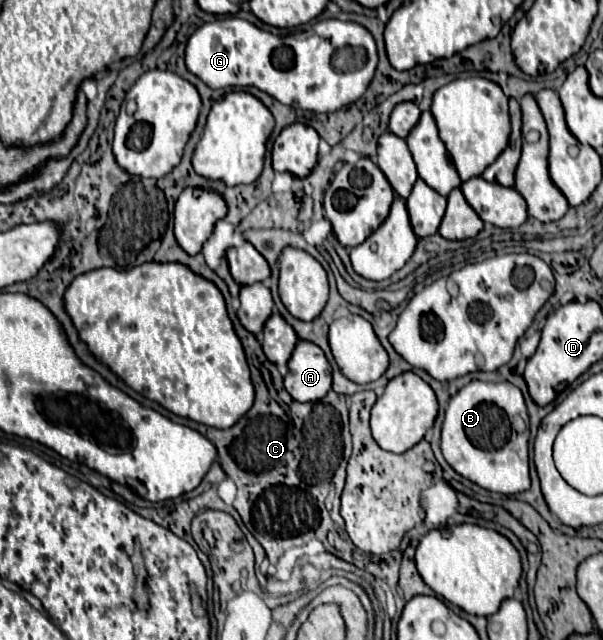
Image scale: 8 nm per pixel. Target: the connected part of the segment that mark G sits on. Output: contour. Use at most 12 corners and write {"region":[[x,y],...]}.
{"region":[[337,18],[277,36],[199,26],[187,70],[335,112],[363,96],[377,46]]}

